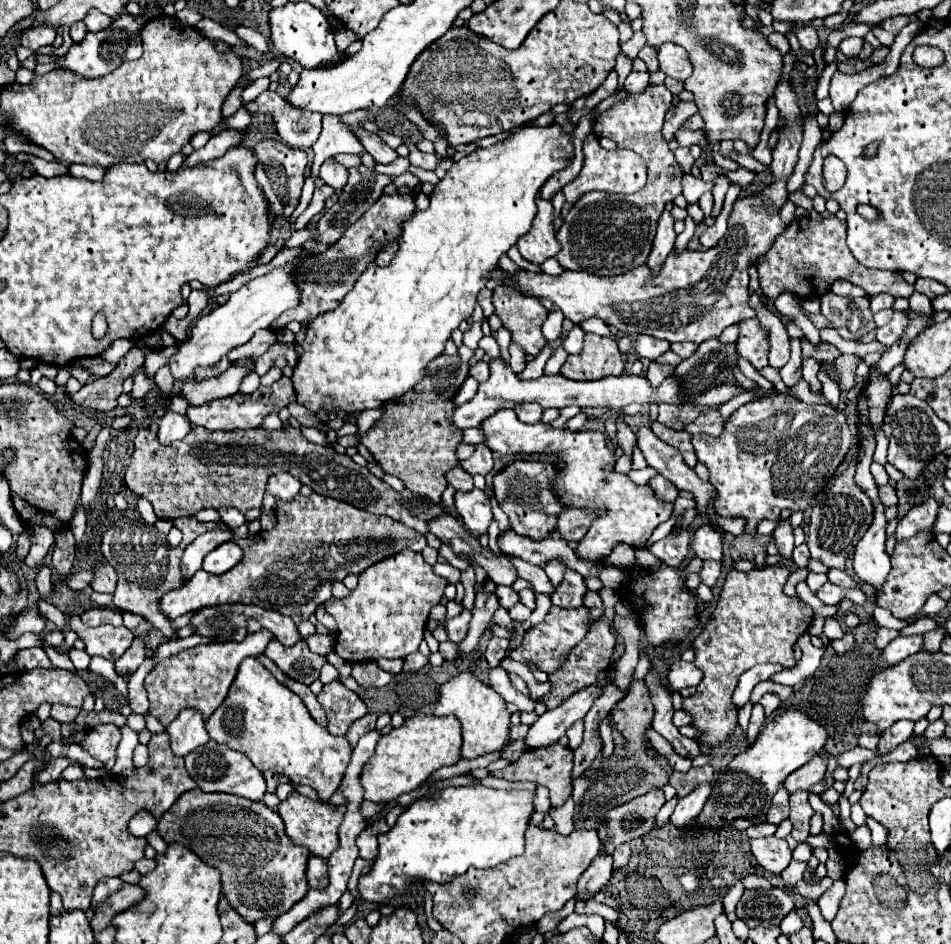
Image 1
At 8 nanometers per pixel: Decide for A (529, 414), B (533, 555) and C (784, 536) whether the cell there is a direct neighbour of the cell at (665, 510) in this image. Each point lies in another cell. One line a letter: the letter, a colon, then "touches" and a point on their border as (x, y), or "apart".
A: touches (523, 421)
B: touches (584, 560)
C: apart

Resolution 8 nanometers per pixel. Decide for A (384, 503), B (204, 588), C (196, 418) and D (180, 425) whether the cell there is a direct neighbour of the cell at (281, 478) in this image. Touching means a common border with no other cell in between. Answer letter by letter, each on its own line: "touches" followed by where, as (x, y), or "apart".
A: touches (287, 471)
B: touches (287, 500)
C: apart
D: apart

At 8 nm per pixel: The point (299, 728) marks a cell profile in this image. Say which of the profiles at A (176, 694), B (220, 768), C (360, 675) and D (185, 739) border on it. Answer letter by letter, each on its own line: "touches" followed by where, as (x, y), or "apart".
A: touches (230, 685)
B: touches (240, 752)
C: apart
D: touches (206, 729)

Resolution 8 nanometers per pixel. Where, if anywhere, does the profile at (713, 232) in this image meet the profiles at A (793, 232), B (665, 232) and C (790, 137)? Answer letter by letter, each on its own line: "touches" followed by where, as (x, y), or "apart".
A: apart
B: apart
C: touches (726, 228)

